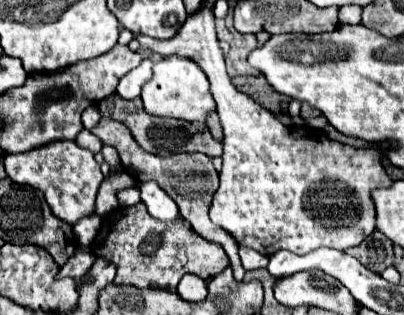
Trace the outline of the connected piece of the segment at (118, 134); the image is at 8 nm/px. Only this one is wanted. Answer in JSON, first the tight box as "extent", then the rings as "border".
{"extent":[91,118,245,280],"border":[[[101,118],[99,124],[91,130],[103,144],[109,144],[113,146],[119,156],[121,156],[121,166],[135,178],[135,182],[157,182],[173,200],[175,204],[179,206],[179,212],[181,216],[193,226],[193,230],[209,240],[209,242],[217,242],[223,246],[223,250],[227,252],[229,256],[229,264],[233,268],[233,276],[235,280],[243,280],[243,274],[245,274],[245,268],[241,266],[241,258],[239,258],[239,246],[235,242],[235,238],[231,238],[231,234],[227,234],[223,228],[217,228],[211,218],[209,218],[209,208],[211,208],[211,202],[213,202],[213,194],[219,186],[219,174],[211,162],[209,156],[205,154],[171,154],[167,158],[159,158],[159,156],[153,156],[149,152],[145,152],[131,136],[129,128],[113,118]]]}

